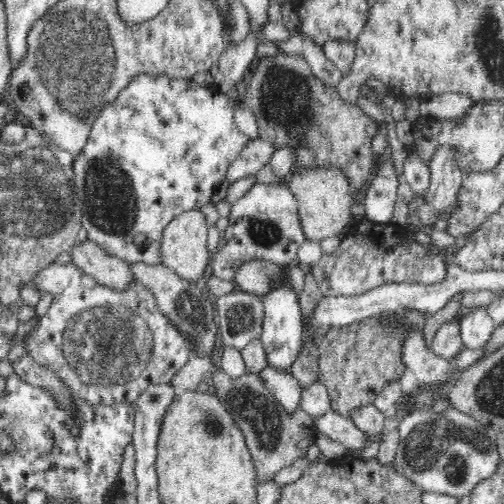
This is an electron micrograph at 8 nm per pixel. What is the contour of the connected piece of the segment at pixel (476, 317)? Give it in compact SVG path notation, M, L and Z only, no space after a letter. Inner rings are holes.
M481 305L464 311L459 322L463 347L470 351L482 349L490 341L492 332L495 330L491 312Z

